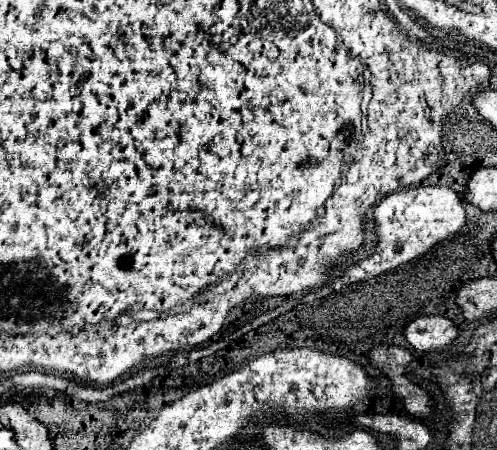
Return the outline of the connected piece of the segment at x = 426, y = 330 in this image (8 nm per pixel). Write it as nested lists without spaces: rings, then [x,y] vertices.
[[[418,316],[404,326],[404,336],[418,352],[450,348],[458,336],[458,328],[444,316]]]

